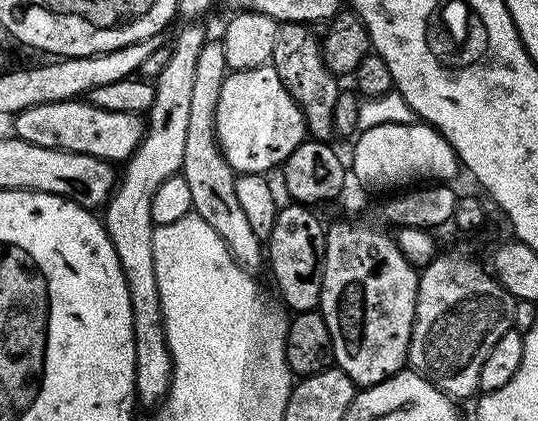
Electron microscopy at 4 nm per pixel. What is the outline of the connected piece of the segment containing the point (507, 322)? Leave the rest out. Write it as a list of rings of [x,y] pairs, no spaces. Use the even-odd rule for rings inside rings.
[[[436,255],[418,273],[420,282],[416,296],[416,318],[408,348],[407,364],[411,372],[421,373],[431,385],[436,385],[453,399],[468,397],[479,390],[480,372],[482,363],[486,363],[486,355],[490,355],[494,343],[513,328],[512,320],[517,300],[487,268],[485,269],[468,257]]]

